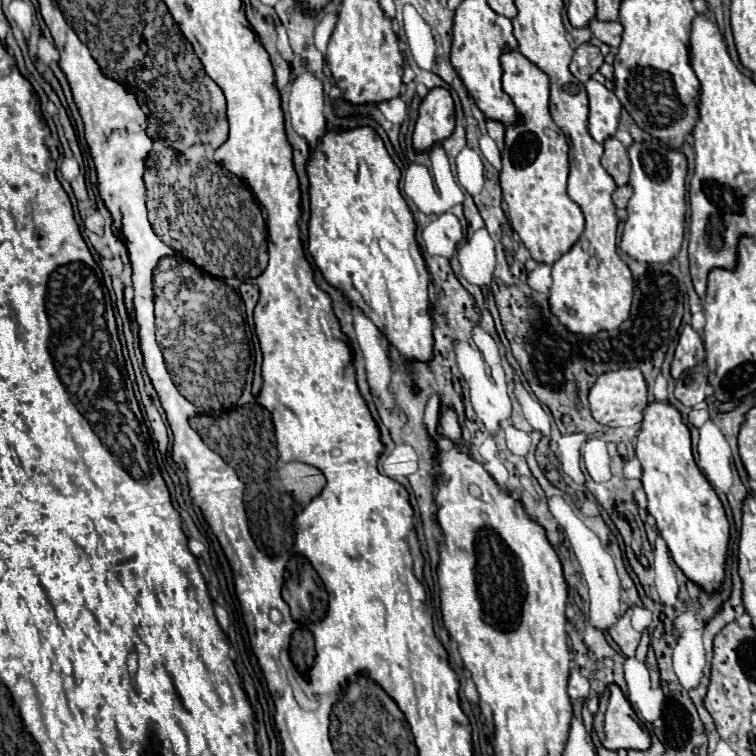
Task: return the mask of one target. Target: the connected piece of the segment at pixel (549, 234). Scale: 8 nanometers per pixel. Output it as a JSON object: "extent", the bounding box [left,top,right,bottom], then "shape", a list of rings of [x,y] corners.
{"extent":[501,50,585,264],"shape":[[[519,50],[505,52],[501,56],[503,64],[503,92],[513,100],[521,120],[505,128],[505,150],[503,150],[503,168],[501,168],[501,190],[505,202],[505,214],[519,234],[525,248],[531,252],[531,258],[543,264],[553,264],[559,260],[583,234],[585,220],[581,208],[567,196],[567,176],[569,176],[569,144],[561,128],[553,124],[549,116],[549,78],[533,62],[529,62]]]}

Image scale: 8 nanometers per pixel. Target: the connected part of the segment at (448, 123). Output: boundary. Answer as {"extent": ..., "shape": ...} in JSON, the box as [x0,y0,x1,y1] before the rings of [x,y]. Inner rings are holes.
{"extent":[413,88,455,152],"shape":[[[433,88],[419,106],[419,118],[413,130],[415,152],[429,152],[435,144],[447,140],[455,128],[453,98],[445,88]]]}

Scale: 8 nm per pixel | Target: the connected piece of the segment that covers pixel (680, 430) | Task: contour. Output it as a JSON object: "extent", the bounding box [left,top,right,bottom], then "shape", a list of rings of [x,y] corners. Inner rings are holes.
{"extent":[635,402,729,592],"shape":[[[653,402],[645,408],[635,454],[643,466],[647,512],[655,518],[673,562],[703,592],[719,592],[725,580],[729,522],[713,486],[705,480],[691,454],[691,434],[671,404]]]}

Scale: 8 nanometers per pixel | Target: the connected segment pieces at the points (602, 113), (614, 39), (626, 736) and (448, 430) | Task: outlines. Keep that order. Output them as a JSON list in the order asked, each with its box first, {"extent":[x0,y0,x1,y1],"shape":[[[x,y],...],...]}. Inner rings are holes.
[{"extent":[585,78,621,144],"shape":[[[593,78],[585,82],[585,88],[589,96],[589,134],[593,136],[593,140],[603,144],[605,138],[613,136],[617,130],[621,102],[617,100],[615,92],[607,90]]]},{"extent":[589,18,623,50],"shape":[[[593,18],[589,22],[589,28],[593,32],[595,38],[599,38],[601,42],[605,42],[607,46],[611,46],[613,50],[619,46],[621,42],[621,34],[623,34],[623,26],[615,20],[615,22],[601,22],[597,18]]]},{"extent":[593,684,649,750],"shape":[[[611,684],[601,700],[599,710],[595,714],[593,724],[601,744],[607,750],[647,750],[649,748],[649,732],[635,716],[627,698],[623,696],[617,684]]]},{"extent":[441,408,461,444],"shape":[[[451,408],[441,412],[441,434],[449,438],[453,444],[459,444],[461,440],[461,428],[457,422],[457,414]]]}]

